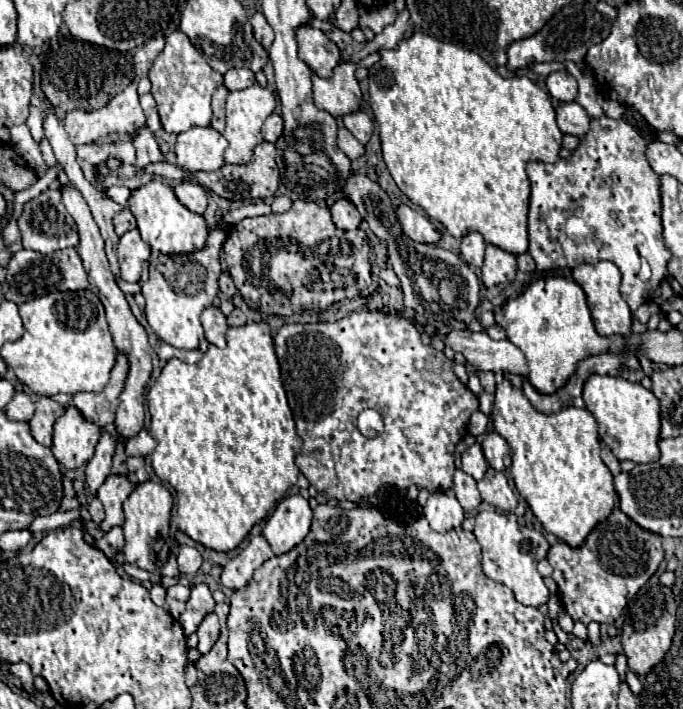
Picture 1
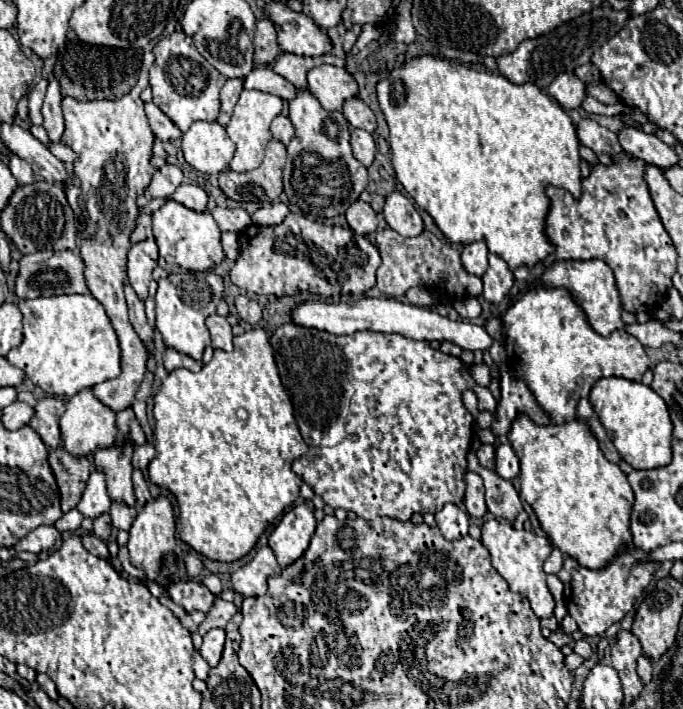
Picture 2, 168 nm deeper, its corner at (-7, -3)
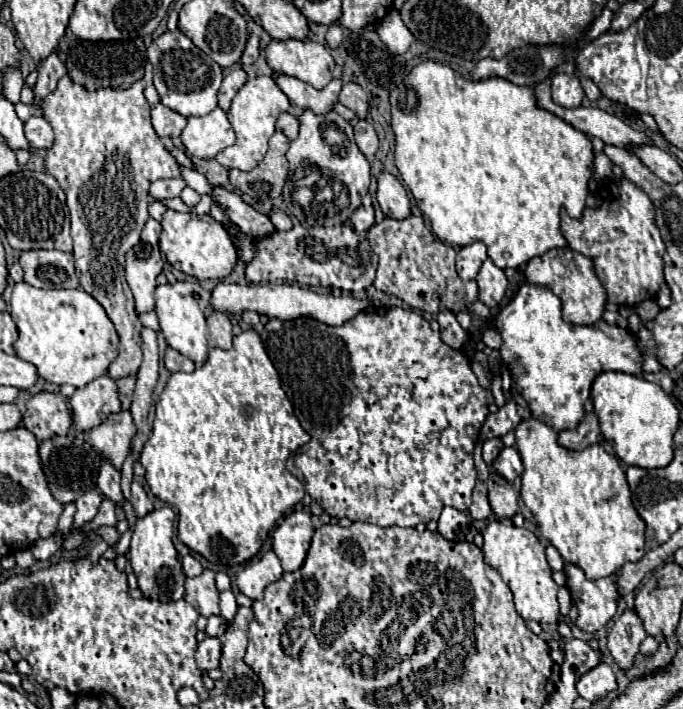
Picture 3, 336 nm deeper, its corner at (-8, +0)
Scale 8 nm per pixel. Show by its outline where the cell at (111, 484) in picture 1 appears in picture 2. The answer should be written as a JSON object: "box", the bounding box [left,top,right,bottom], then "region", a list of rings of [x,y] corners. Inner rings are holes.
{"box":[93,442,135,504],"region":[[[127,442],[123,446],[111,444],[107,448],[97,448],[93,454],[95,468],[105,474],[109,496],[113,500],[123,500],[125,504],[135,504],[135,494],[131,484],[133,450],[135,450],[135,444]]]}

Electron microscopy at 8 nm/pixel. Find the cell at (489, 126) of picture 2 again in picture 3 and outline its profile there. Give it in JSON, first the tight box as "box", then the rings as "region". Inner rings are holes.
{"box":[390,59,594,269],"region":[[[428,59],[428,61],[422,61],[420,65],[416,65],[406,75],[406,79],[390,91],[390,105],[392,105],[392,129],[396,135],[396,157],[394,157],[396,167],[400,171],[400,177],[406,183],[406,187],[412,191],[418,209],[430,219],[432,231],[440,241],[444,241],[448,245],[458,245],[458,247],[470,245],[474,241],[482,241],[488,247],[488,257],[500,269],[508,269],[508,267],[518,269],[518,267],[526,265],[530,259],[542,257],[550,249],[566,247],[566,239],[560,233],[560,207],[568,205],[570,217],[582,215],[582,209],[586,207],[586,197],[588,197],[588,181],[592,177],[594,151],[592,151],[592,143],[588,141],[588,137],[582,131],[574,129],[564,119],[556,117],[554,113],[538,107],[534,89],[530,89],[526,85],[514,85],[512,81],[502,79],[502,77],[490,77],[490,79],[480,79],[480,81],[464,79],[452,67]]]}

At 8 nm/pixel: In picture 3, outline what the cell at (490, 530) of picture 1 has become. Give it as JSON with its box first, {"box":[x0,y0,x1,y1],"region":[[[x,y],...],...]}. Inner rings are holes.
{"box":[482,519,560,623],"region":[[[498,519],[490,521],[482,535],[484,535],[484,547],[482,547],[484,561],[494,569],[498,569],[504,583],[512,589],[516,611],[524,619],[534,619],[538,623],[558,623],[560,617],[556,601],[558,585],[552,581],[552,569],[546,561],[544,545],[540,543],[540,539],[528,529],[520,529],[516,525],[504,525]]]}

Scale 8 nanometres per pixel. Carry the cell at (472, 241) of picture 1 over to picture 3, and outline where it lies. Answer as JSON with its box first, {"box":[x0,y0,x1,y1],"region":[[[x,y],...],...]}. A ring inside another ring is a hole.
{"box":[456,241,486,279],"region":[[[476,241],[472,245],[466,245],[458,251],[458,257],[456,257],[456,269],[458,269],[458,275],[462,279],[474,279],[486,259],[486,245]]]}

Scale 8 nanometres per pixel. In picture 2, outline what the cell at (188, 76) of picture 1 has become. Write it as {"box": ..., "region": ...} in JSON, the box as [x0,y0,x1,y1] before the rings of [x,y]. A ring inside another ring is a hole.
{"box":[151,30,225,132],"region":[[[177,30],[153,46],[155,64],[151,68],[151,88],[153,88],[153,102],[173,120],[173,124],[187,132],[187,128],[197,122],[213,122],[219,114],[219,90],[225,84],[225,76],[213,68],[195,48],[193,40],[183,32]]]}

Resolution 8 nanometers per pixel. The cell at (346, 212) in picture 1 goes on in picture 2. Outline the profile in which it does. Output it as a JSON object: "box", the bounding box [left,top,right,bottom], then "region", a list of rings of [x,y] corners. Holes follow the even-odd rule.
{"box":[345,200,377,236],"region":[[[357,200],[355,204],[351,204],[347,208],[347,212],[345,212],[345,218],[347,218],[347,222],[349,222],[349,226],[351,226],[351,230],[355,234],[363,234],[365,236],[365,234],[375,232],[375,228],[377,228],[375,212],[363,200]]]}

